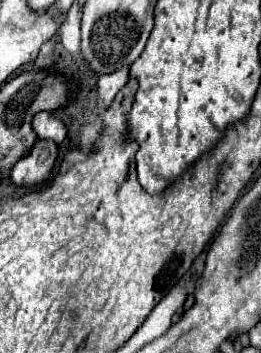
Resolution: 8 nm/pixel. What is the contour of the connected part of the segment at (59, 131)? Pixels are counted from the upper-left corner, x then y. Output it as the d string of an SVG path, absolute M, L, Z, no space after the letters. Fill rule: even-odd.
M39 112L33 118L33 130L41 140L53 140L57 144L61 144L67 136L67 126L57 120L51 112Z

